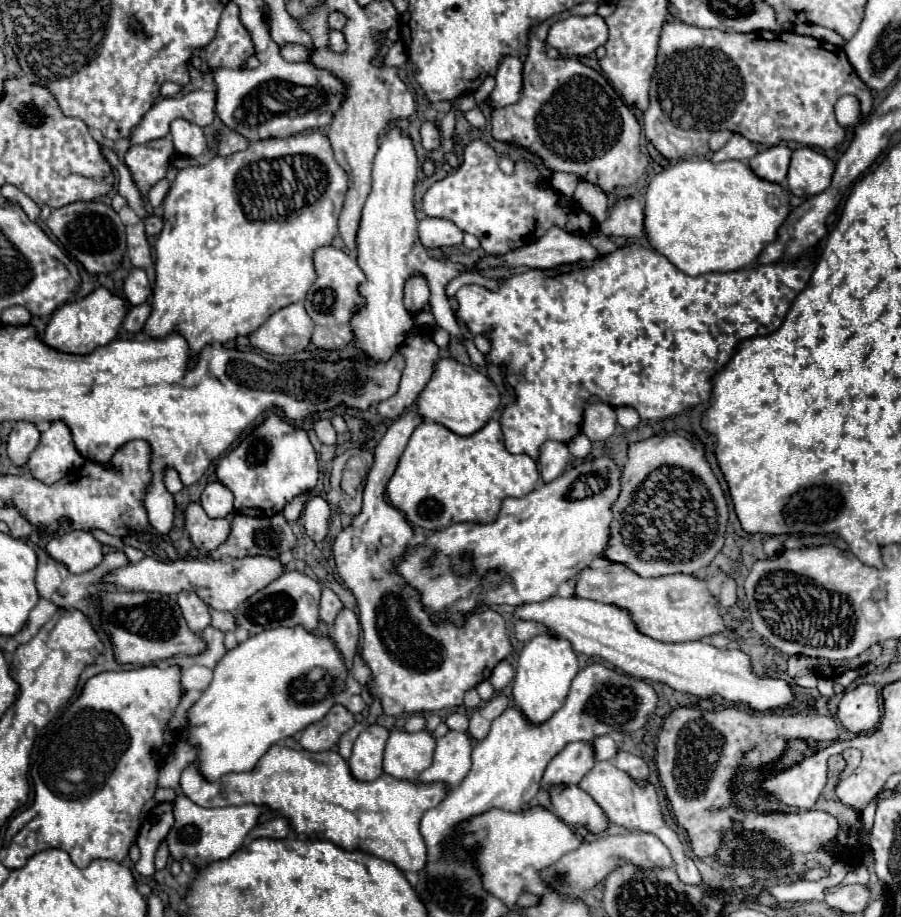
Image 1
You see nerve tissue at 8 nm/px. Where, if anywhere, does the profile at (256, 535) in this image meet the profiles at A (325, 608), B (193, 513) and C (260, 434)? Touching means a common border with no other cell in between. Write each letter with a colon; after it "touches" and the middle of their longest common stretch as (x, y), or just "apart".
A: apart
B: touches (224, 541)
C: touches (256, 516)

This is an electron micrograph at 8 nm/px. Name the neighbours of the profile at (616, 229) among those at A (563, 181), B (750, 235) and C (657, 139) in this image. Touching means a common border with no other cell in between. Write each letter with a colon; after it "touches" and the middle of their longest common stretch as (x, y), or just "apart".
A: apart
B: touches (644, 216)
C: apart

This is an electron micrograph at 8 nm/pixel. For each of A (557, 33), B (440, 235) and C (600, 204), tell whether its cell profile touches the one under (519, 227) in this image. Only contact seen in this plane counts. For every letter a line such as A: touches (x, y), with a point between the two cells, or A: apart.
A: apart
B: touches (446, 220)
C: touches (584, 211)

